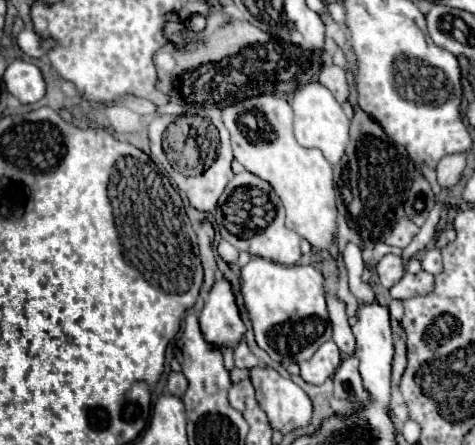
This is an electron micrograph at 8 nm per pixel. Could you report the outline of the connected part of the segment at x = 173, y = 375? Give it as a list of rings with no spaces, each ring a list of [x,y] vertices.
[[[170,372],[170,376],[168,376],[168,392],[170,392],[172,396],[178,396],[178,398],[180,398],[186,388],[188,388],[186,376],[180,374],[180,372]]]

